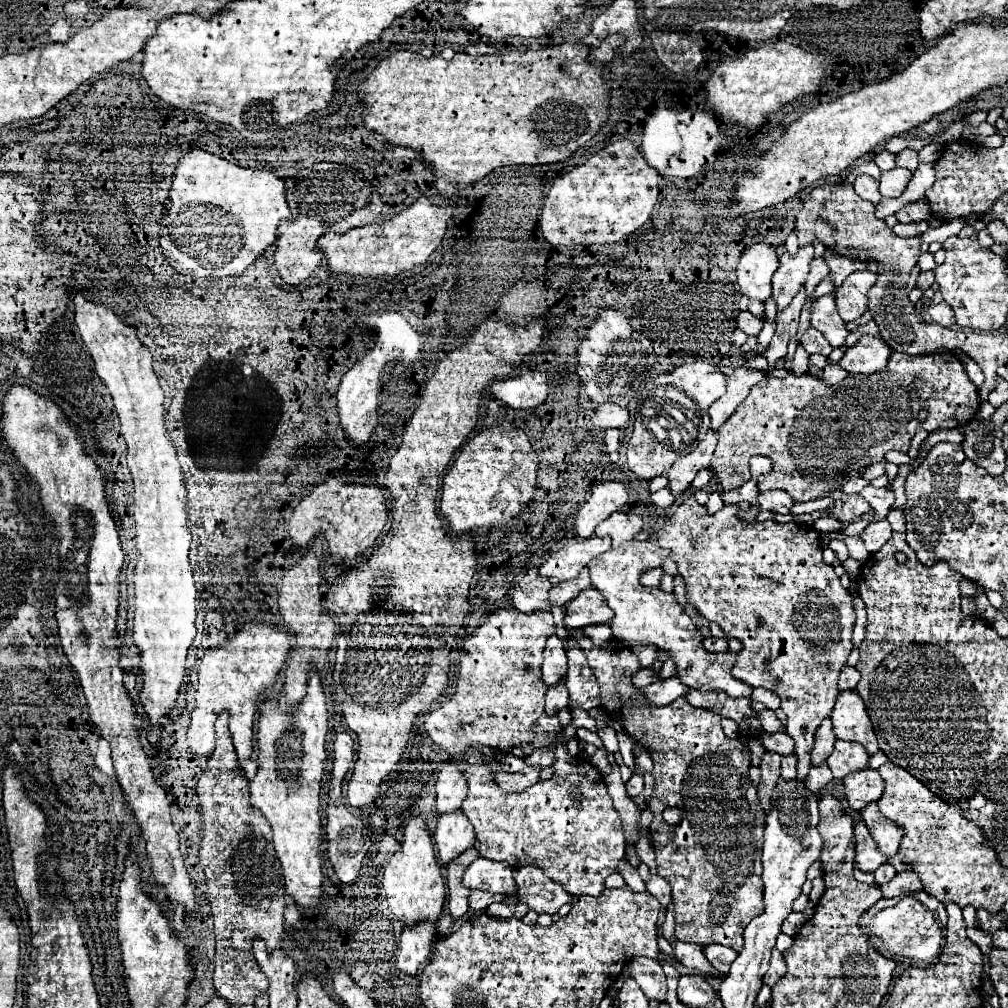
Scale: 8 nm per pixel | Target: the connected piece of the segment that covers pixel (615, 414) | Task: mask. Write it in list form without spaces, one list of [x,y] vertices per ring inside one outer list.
[[[605,403],[601,405],[599,409],[595,410],[595,427],[607,429],[616,428],[621,429],[621,427],[627,427],[629,425],[629,411],[619,407],[619,405],[613,405],[613,403]]]

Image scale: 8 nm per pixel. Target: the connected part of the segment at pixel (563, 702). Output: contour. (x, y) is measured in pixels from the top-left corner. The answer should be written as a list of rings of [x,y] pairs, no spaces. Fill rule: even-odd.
[[[561,679],[559,685],[549,687],[545,709],[547,709],[549,715],[555,715],[561,707],[567,707],[567,705],[569,705],[569,691],[565,687],[565,679]]]

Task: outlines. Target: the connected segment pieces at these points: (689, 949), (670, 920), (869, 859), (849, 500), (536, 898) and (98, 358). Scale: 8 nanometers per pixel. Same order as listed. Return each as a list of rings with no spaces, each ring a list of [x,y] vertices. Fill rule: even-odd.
[[[677,941],[677,943],[673,945],[673,949],[675,949],[677,959],[679,959],[685,967],[691,967],[697,975],[703,975],[703,977],[719,975],[719,971],[707,963],[705,955],[701,953],[701,947],[697,947],[697,945],[687,945],[687,943]]]
[[[671,902],[665,915],[665,921],[663,921],[663,937],[673,945],[675,943],[675,935],[673,935],[673,929],[675,929],[675,917],[674,917],[674,905]]]
[[[859,821],[855,825],[855,839],[857,839],[857,855],[855,855],[855,863],[859,869],[863,871],[875,871],[877,867],[881,867],[883,863],[887,863],[889,859],[875,847],[875,841],[869,833],[869,829],[865,827],[863,821]]]
[[[843,495],[841,499],[833,501],[827,509],[827,513],[841,523],[851,523],[851,521],[867,515],[869,511],[871,511],[871,505],[859,495]]]
[[[527,865],[513,871],[515,883],[517,883],[517,899],[519,903],[529,905],[529,909],[537,913],[555,915],[561,905],[571,903],[571,895],[561,889],[561,885],[553,883],[541,869]]]
[[[81,293],[75,297],[75,323],[81,331],[81,337],[85,345],[89,347],[89,353],[95,361],[97,375],[107,385],[115,411],[121,421],[121,435],[127,443],[127,467],[133,477],[133,521],[137,525],[137,549],[139,549],[139,561],[135,567],[135,617],[133,617],[133,639],[135,645],[141,649],[141,669],[143,669],[143,693],[141,701],[143,707],[147,707],[147,715],[155,721],[155,725],[163,725],[167,717],[173,713],[179,697],[179,689],[183,685],[183,677],[187,673],[185,661],[187,661],[187,647],[191,647],[197,627],[197,589],[193,581],[193,571],[189,565],[189,525],[185,513],[187,503],[187,489],[181,479],[181,463],[175,451],[175,445],[171,445],[171,431],[165,423],[165,407],[163,407],[163,389],[159,385],[159,379],[153,371],[153,359],[149,349],[137,339],[135,329],[125,325],[111,309],[103,305],[95,305],[87,301]]]

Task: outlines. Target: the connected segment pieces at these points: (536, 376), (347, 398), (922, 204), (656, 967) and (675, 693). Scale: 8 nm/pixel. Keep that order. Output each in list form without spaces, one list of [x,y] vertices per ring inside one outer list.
[[[529,371],[525,375],[495,381],[489,393],[513,409],[535,409],[547,397],[547,379],[539,371]]]
[[[373,347],[363,359],[359,359],[341,379],[339,391],[337,391],[337,409],[339,409],[339,419],[343,431],[355,441],[355,443],[365,443],[369,441],[371,433],[375,431],[377,425],[377,395],[379,395],[379,375],[389,361],[387,353],[381,351],[381,347]]]
[[[919,199],[919,201],[913,201],[909,203],[907,207],[899,209],[895,213],[897,221],[901,223],[917,223],[917,221],[929,221],[931,219],[931,207],[929,207],[929,201],[927,199]]]
[[[635,957],[631,961],[629,975],[637,981],[641,991],[647,995],[647,999],[657,999],[657,1001],[667,1001],[667,983],[661,965],[655,959],[647,957]]]
[[[677,677],[671,679],[659,679],[647,687],[641,689],[645,701],[653,707],[663,707],[673,703],[675,699],[683,697],[683,693],[687,693],[685,685],[681,685],[681,681],[677,681]]]

